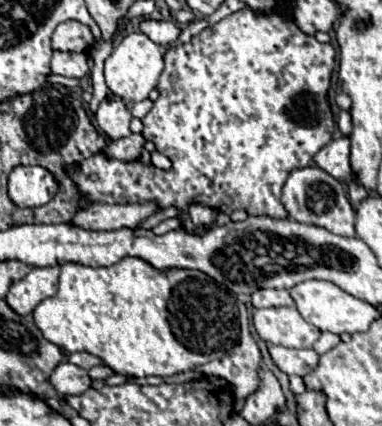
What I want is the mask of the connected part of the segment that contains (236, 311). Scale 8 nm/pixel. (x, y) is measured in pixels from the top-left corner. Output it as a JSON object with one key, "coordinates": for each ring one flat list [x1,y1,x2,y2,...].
{"coordinates":[[129,256,123,258,123,260,119,260,117,264,113,264,109,268,91,268,91,266,69,262,69,264,63,264,61,266,61,278,59,278,59,290,57,290,57,294,51,296,51,298,45,298,33,310,33,318,35,318,35,324,39,326,39,330,43,332,43,336,49,342,57,344,61,350,65,350,69,354,71,352,83,352,85,350,85,352,101,358,117,374,125,374,125,376,129,374,129,376,139,376,139,378,145,378,145,376,161,376,161,378,165,378,165,376,173,376,173,374,179,374,179,372,185,372,185,370,195,370,195,368,199,368,199,366,203,366,203,364,207,364,207,362,211,362,211,360,215,360,215,358,219,358,219,356,223,356,227,352,229,354,235,354,237,352,237,354,243,356,243,366,249,368,249,372,241,372,241,382,243,382,241,386,243,388,239,388,239,400,245,400,249,394,253,394,259,388,259,374,257,374,257,370,261,368,261,352,259,352,259,348,257,348,257,344,255,344,255,340,251,336,251,330,249,330,249,312,247,312,245,304,235,294,227,292,227,288,219,286,213,278,209,278,207,274,203,274,199,270,171,268,171,270,167,270,163,274,163,272,155,270,151,264,147,264,145,260,141,260,141,258,129,258]]}

